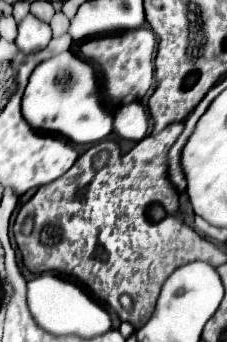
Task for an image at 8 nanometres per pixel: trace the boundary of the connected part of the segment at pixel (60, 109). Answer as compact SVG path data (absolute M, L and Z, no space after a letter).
M69 50L41 62L33 70L23 94L23 118L31 128L59 132L75 144L95 144L113 132L113 116L99 100L95 68Z

